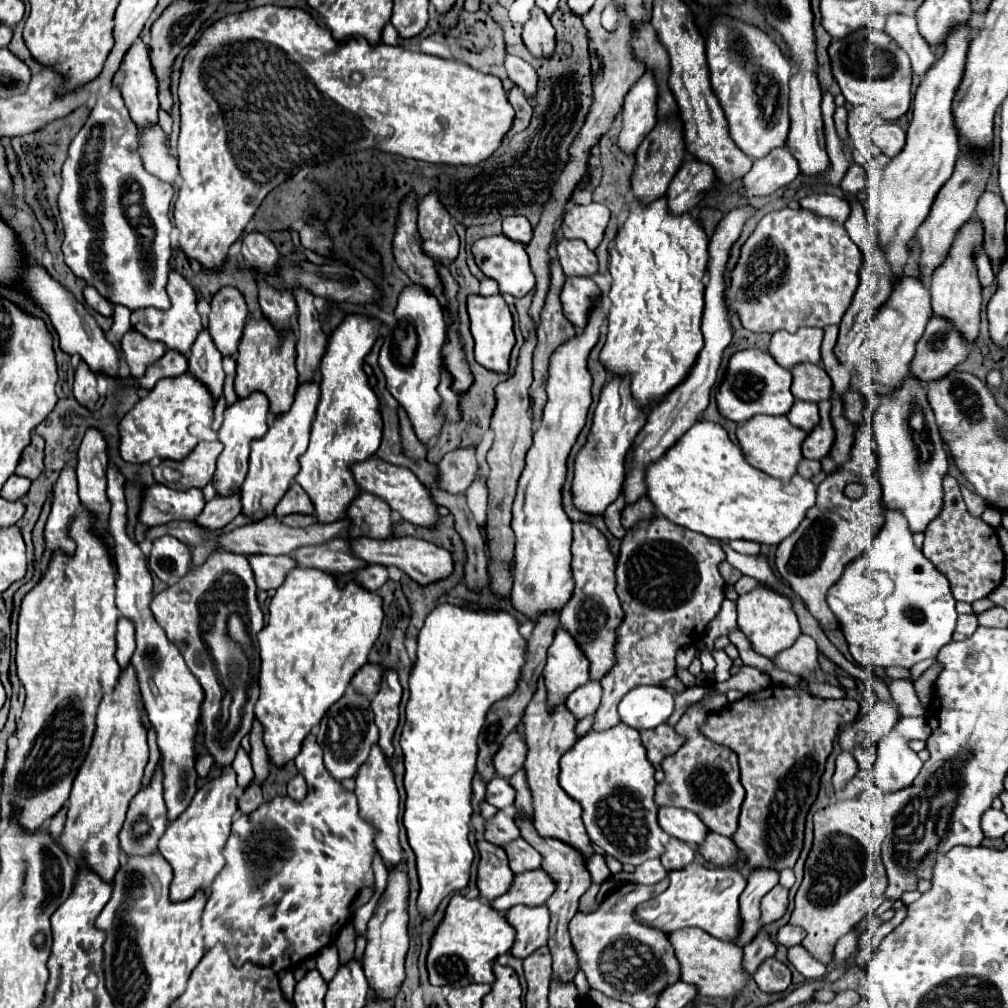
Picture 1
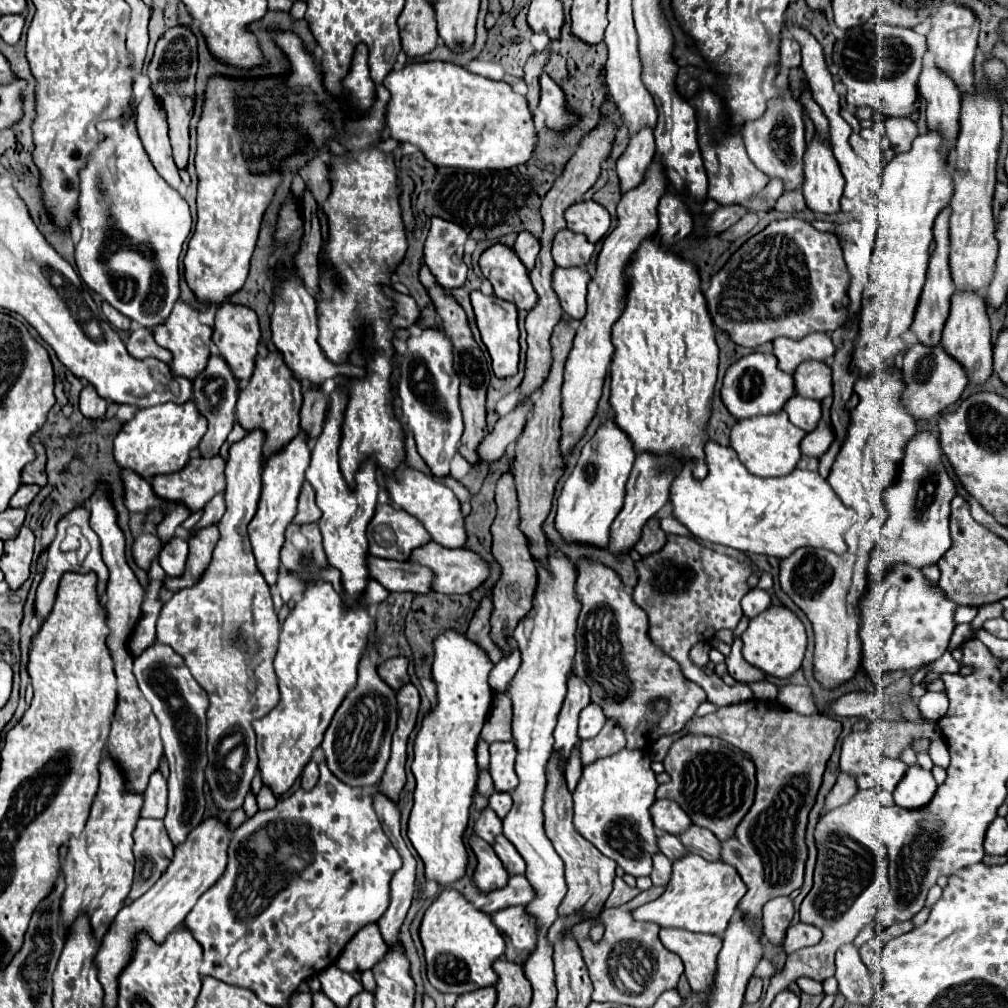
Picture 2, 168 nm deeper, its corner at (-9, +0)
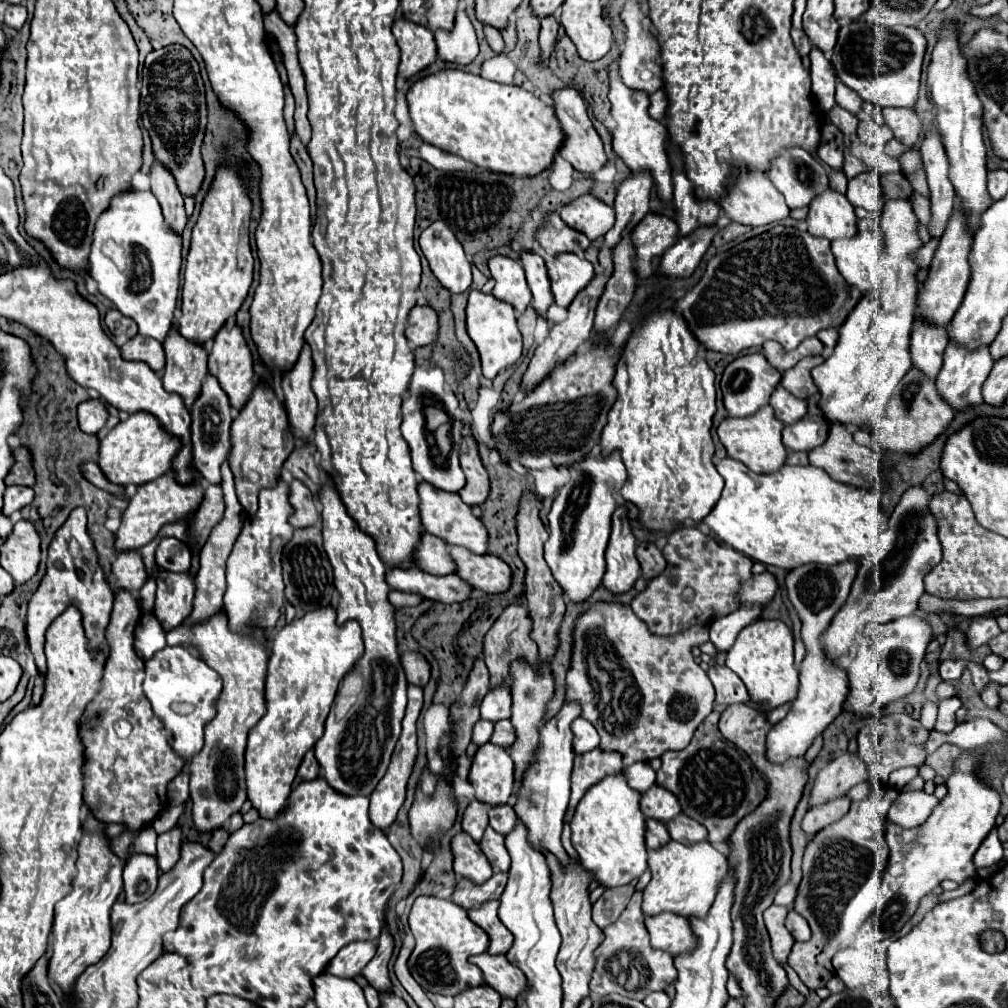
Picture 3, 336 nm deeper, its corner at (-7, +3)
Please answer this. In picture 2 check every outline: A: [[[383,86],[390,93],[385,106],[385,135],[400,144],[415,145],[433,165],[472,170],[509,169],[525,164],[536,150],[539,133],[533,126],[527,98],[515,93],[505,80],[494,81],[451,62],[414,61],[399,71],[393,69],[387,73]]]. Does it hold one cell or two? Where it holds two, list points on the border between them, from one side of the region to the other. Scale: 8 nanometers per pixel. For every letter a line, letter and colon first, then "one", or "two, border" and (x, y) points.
A: one

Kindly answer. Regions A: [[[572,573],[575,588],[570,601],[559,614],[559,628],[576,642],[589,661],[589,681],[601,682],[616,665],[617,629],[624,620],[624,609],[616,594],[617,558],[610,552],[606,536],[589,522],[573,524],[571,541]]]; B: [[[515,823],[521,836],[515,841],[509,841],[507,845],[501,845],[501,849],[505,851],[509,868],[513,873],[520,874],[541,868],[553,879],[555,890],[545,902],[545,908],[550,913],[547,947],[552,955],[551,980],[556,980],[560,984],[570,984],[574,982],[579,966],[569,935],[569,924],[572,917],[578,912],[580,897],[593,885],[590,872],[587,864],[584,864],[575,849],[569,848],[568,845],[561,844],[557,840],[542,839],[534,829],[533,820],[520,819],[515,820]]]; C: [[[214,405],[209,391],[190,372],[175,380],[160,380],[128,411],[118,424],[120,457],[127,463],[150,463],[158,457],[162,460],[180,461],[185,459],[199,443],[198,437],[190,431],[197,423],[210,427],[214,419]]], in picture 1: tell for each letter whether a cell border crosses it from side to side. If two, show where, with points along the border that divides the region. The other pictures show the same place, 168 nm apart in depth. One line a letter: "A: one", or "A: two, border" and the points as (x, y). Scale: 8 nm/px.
A: one
B: two, border (520, 836), (531, 844), (540, 855), (541, 867)
C: one

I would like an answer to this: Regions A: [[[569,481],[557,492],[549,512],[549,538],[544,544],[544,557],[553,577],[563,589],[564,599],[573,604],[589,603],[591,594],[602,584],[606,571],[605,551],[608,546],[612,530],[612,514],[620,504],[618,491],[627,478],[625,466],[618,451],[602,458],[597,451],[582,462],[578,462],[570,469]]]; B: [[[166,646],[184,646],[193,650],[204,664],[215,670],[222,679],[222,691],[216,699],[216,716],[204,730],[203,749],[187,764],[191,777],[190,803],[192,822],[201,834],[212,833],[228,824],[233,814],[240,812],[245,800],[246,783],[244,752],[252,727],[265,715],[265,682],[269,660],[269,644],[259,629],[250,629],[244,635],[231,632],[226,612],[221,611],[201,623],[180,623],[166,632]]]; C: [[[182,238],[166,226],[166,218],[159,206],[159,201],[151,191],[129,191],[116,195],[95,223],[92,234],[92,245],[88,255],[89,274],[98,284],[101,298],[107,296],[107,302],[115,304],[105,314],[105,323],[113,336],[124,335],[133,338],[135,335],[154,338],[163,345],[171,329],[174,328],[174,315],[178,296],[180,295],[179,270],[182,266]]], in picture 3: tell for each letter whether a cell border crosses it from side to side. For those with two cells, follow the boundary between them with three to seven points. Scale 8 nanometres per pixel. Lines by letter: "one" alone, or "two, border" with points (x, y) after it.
A: one
B: one
C: two, border (114, 308), (130, 317), (138, 332)

